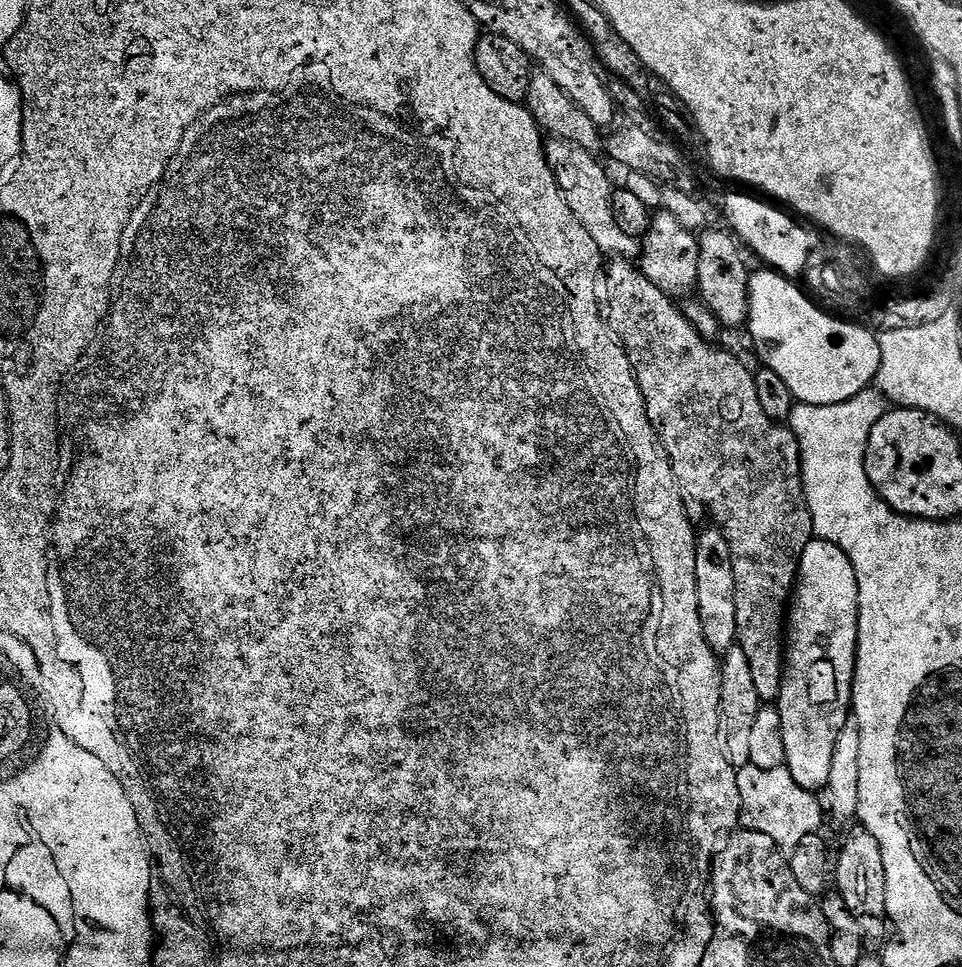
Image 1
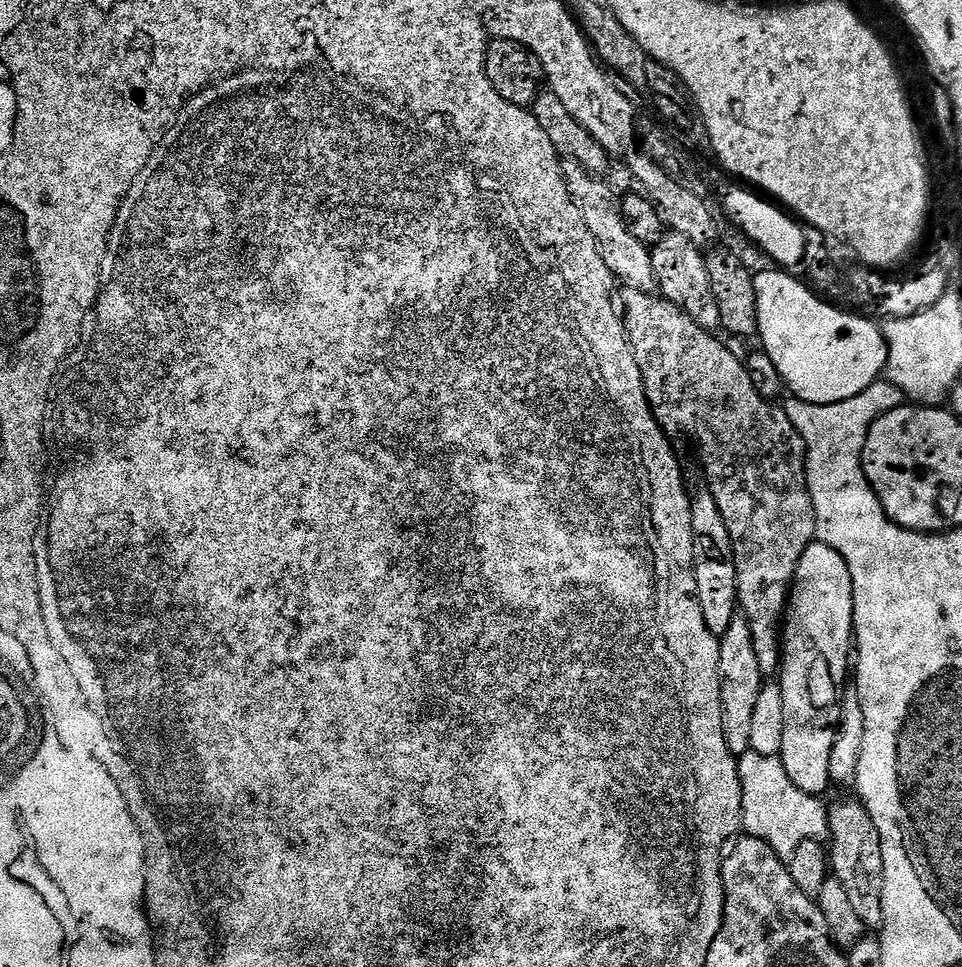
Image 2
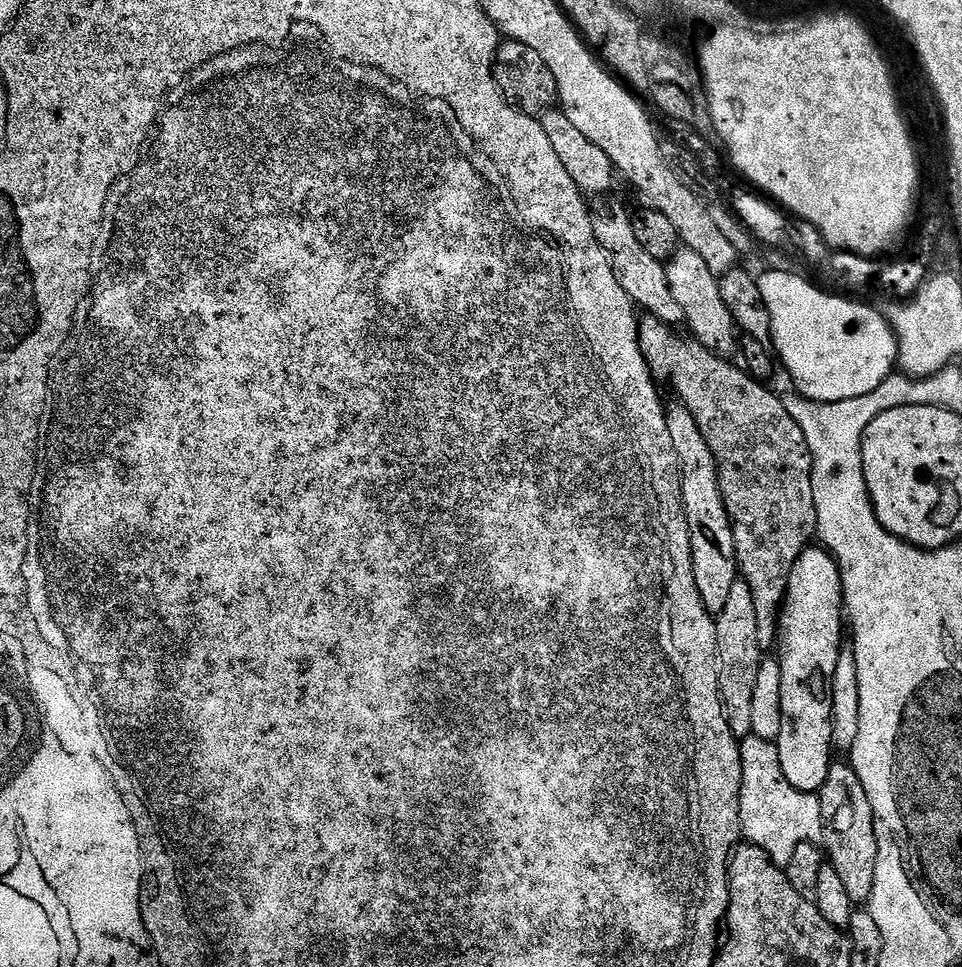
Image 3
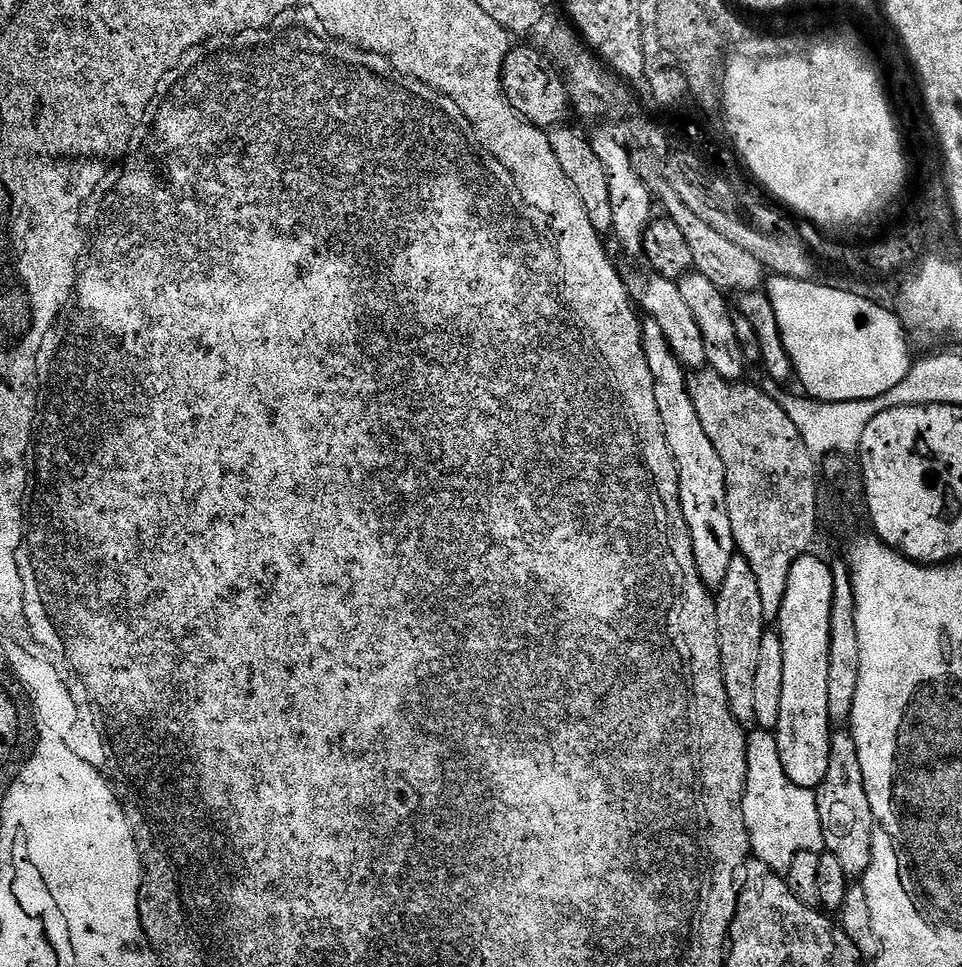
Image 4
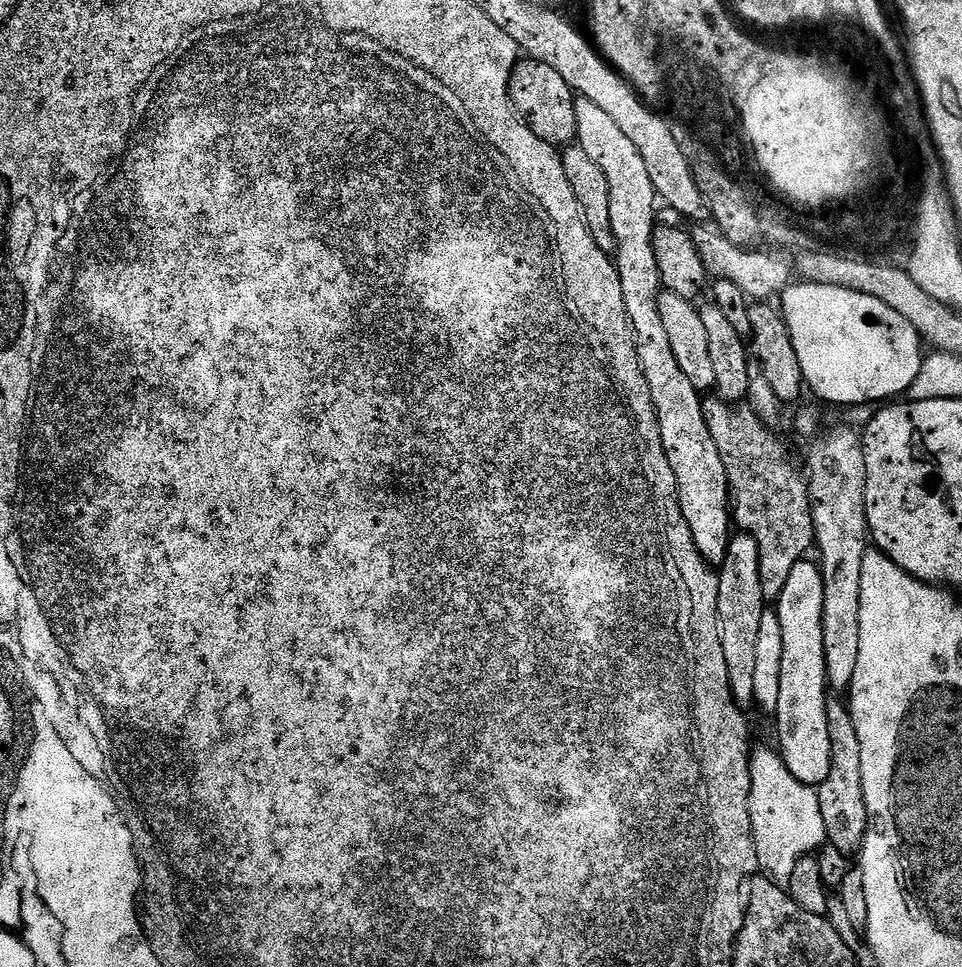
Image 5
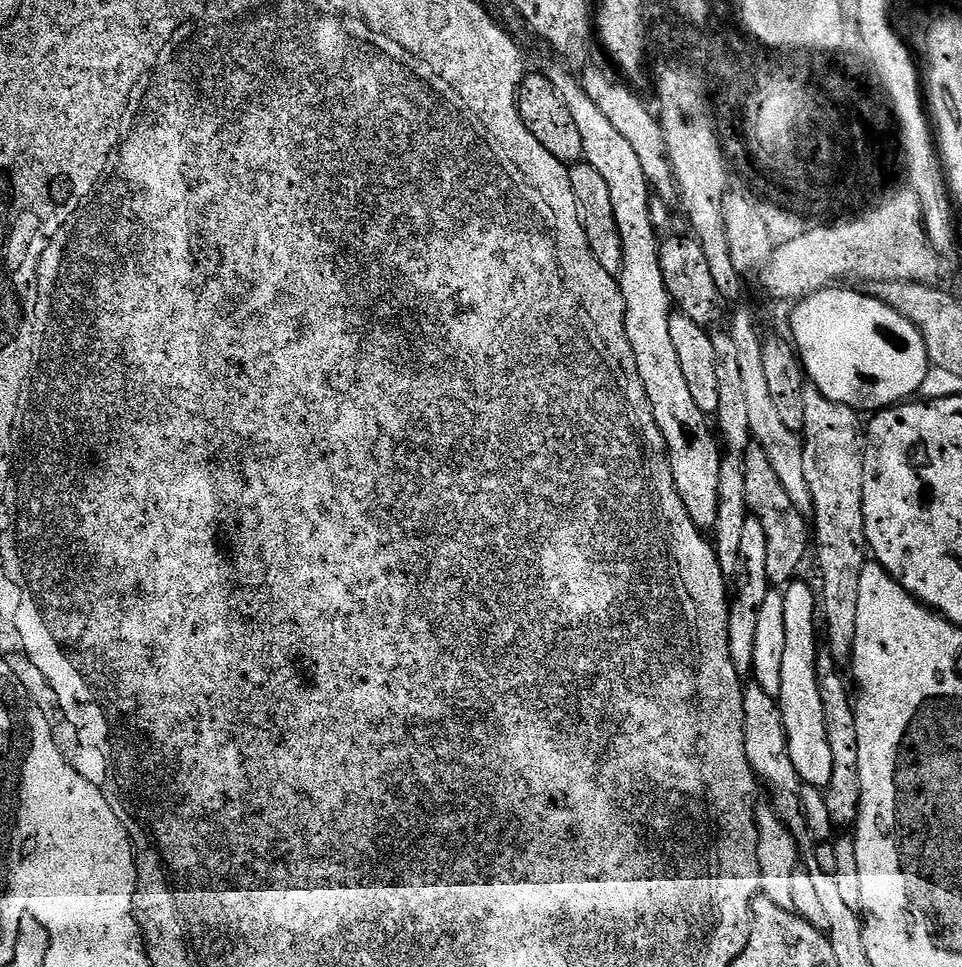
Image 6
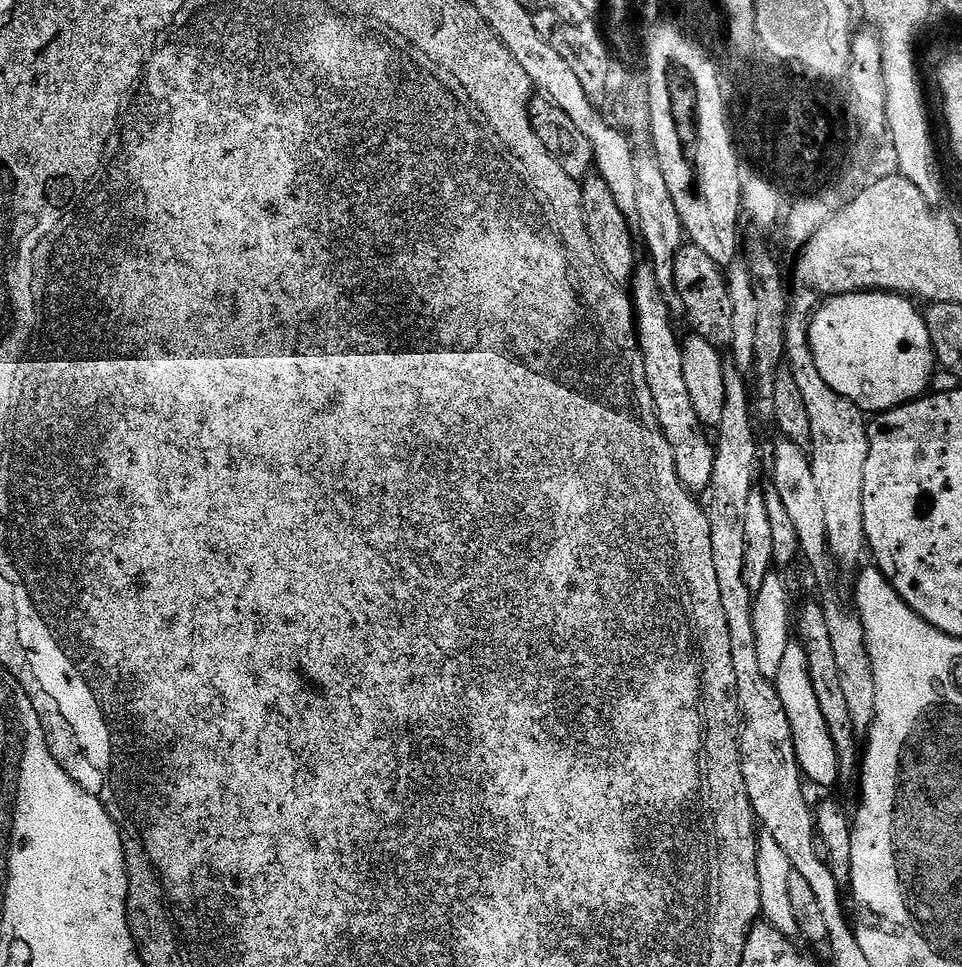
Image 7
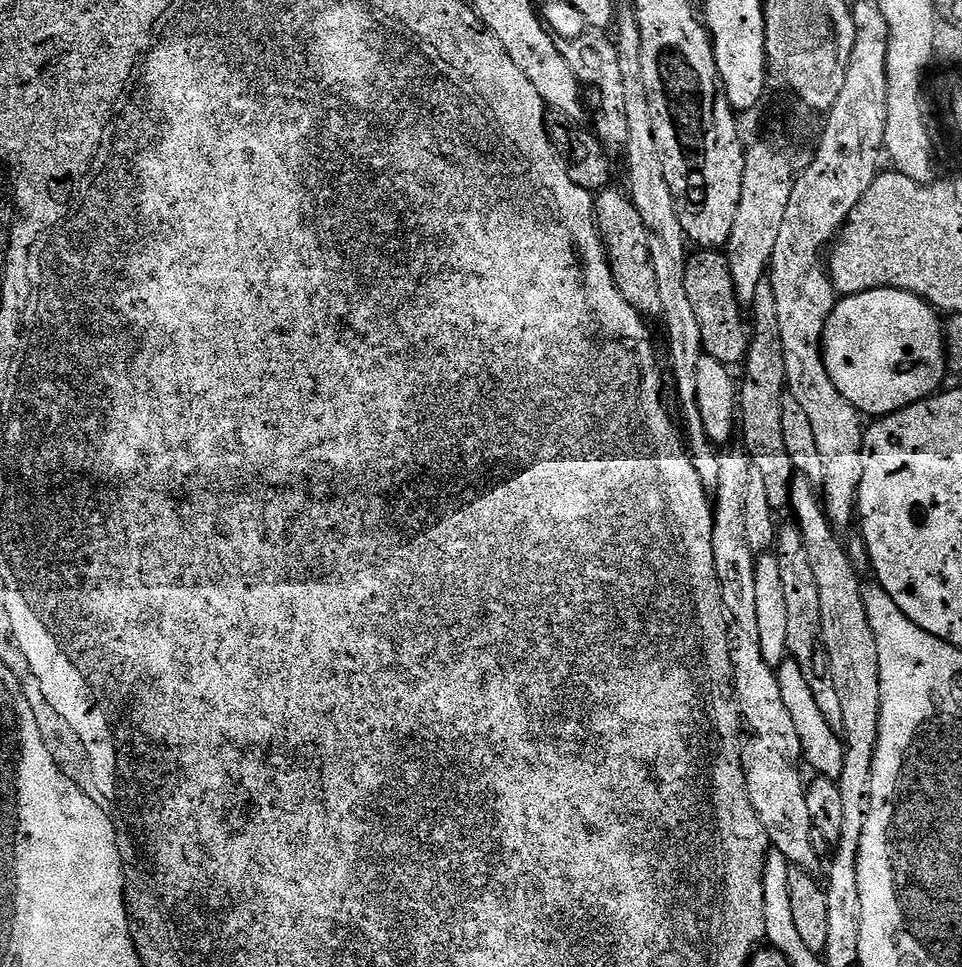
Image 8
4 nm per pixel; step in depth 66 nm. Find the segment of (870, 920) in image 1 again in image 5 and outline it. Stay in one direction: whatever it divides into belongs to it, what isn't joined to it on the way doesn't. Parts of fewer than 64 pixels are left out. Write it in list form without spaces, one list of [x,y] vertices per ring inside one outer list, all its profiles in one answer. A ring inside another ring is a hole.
[[[832,698],[826,702],[826,730],[830,730],[830,774],[826,774],[826,782],[818,785],[818,802],[822,806],[822,822],[826,822],[828,844],[851,857],[863,848],[868,829],[866,794],[862,790],[862,745],[858,742],[858,729],[850,714],[845,715],[844,720],[836,720],[836,700]]]

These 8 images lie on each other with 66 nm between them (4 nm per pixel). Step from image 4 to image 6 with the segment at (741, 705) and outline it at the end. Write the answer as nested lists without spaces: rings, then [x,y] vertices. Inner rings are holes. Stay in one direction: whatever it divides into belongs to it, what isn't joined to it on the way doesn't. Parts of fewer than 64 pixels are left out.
[[[749,518],[746,527],[742,529],[738,554],[740,568],[734,577],[734,595],[731,597],[728,610],[730,658],[734,662],[734,670],[738,670],[742,678],[748,678],[751,677],[754,666],[754,638],[758,627],[758,610],[762,610],[762,601],[770,590],[766,574],[766,530],[762,530],[762,522]]]

